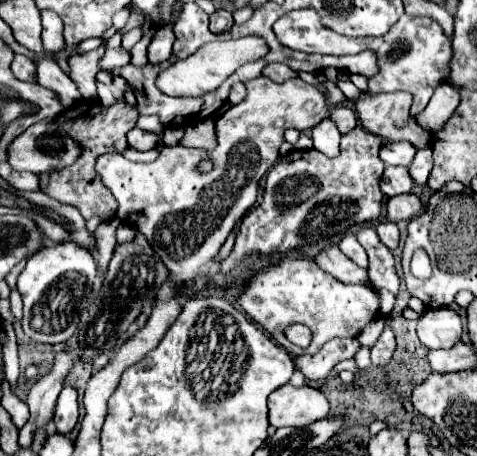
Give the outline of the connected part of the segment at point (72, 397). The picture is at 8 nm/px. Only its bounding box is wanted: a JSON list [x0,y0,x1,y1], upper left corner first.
[54,386,78,434]

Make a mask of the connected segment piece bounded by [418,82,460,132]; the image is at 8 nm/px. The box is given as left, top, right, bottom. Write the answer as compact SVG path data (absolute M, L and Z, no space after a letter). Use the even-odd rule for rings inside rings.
M450 82L440 84L440 88L436 88L436 92L434 92L432 100L428 102L428 106L424 108L424 112L418 114L418 124L422 128L426 128L428 132L438 130L440 126L444 126L446 118L452 116L452 110L456 110L458 102L460 102L458 90Z

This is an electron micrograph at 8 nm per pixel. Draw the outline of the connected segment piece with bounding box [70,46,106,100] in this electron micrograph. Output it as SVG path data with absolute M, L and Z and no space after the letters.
M104 46L70 56L70 78L74 80L80 94L87 100L98 100L95 92L95 76L98 72L98 62L104 56Z

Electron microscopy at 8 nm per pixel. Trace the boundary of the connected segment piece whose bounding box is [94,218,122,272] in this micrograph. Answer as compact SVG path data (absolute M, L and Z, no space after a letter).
M112 218L110 222L102 222L100 226L98 226L98 230L94 232L94 236L96 236L96 252L98 252L98 262L100 262L100 266L102 266L102 270L106 272L106 268L108 268L108 262L110 262L110 258L112 258L112 252L114 252L114 248L116 248L116 228L120 226L120 218Z

